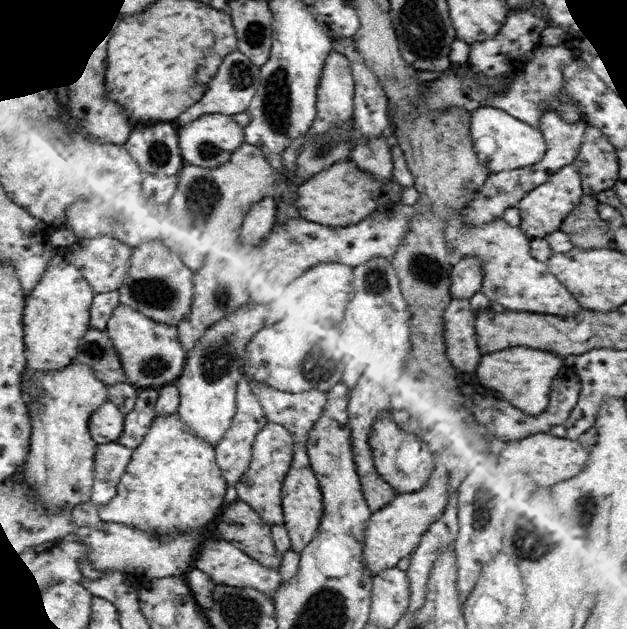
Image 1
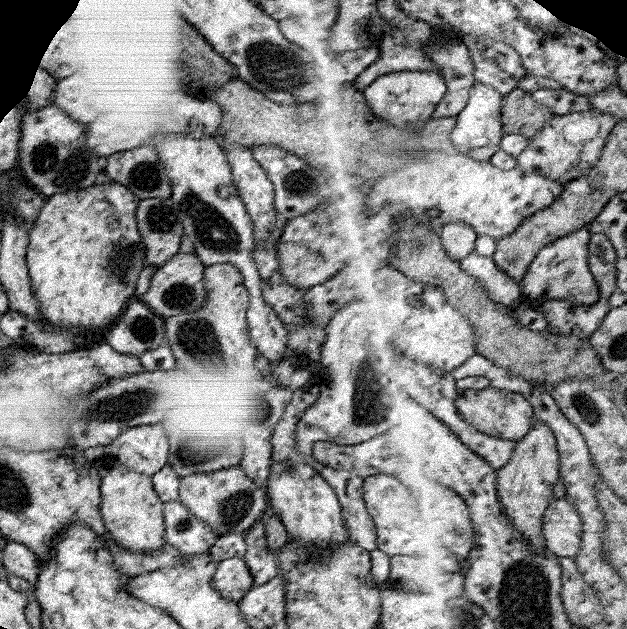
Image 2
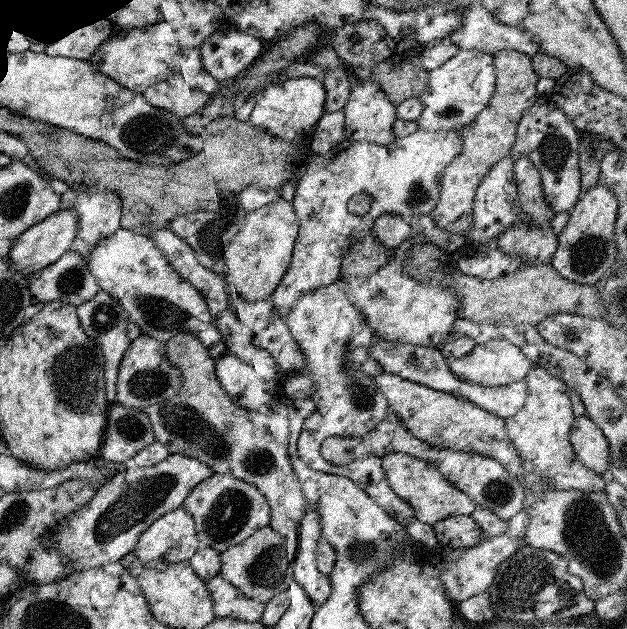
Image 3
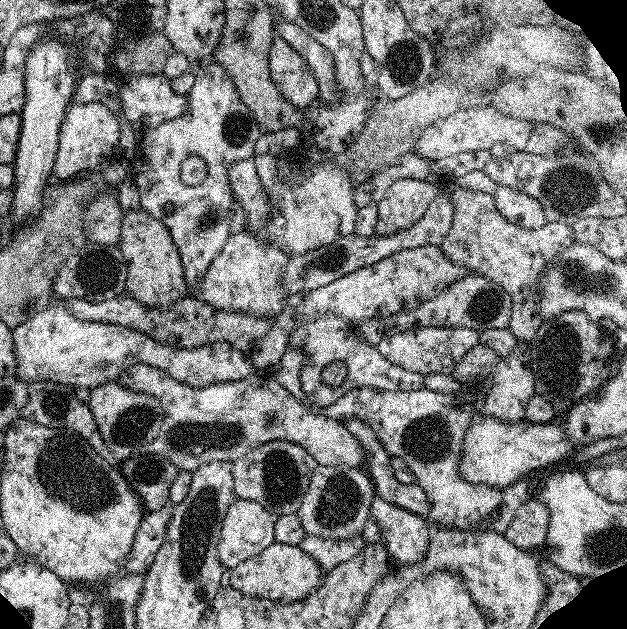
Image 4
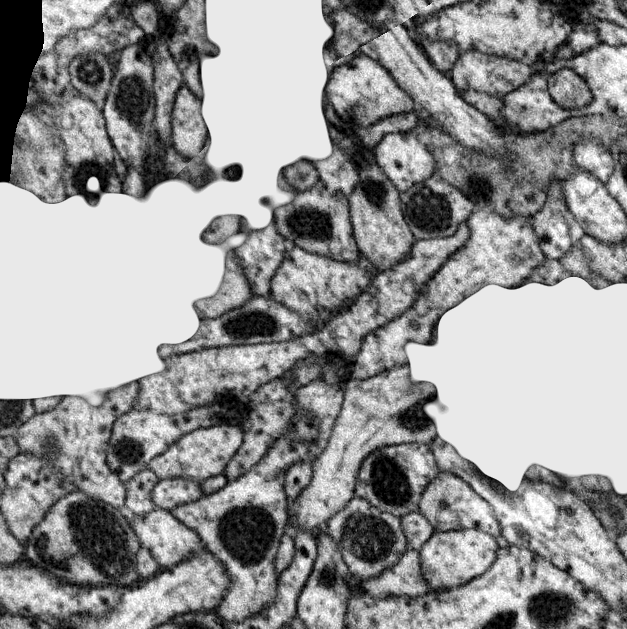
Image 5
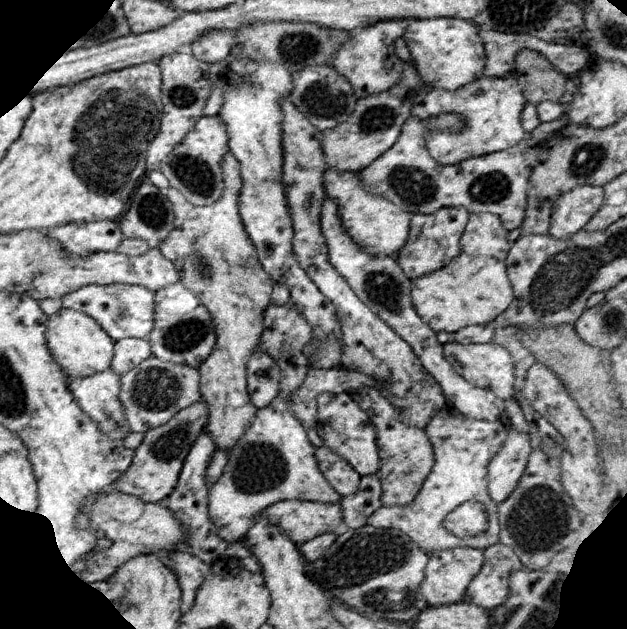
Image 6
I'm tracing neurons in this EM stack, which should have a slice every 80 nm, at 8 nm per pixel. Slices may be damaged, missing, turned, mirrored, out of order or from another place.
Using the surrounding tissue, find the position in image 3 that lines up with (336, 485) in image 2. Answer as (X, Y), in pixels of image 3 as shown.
(358, 480)

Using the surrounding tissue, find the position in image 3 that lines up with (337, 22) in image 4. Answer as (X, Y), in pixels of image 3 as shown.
(565, 179)

